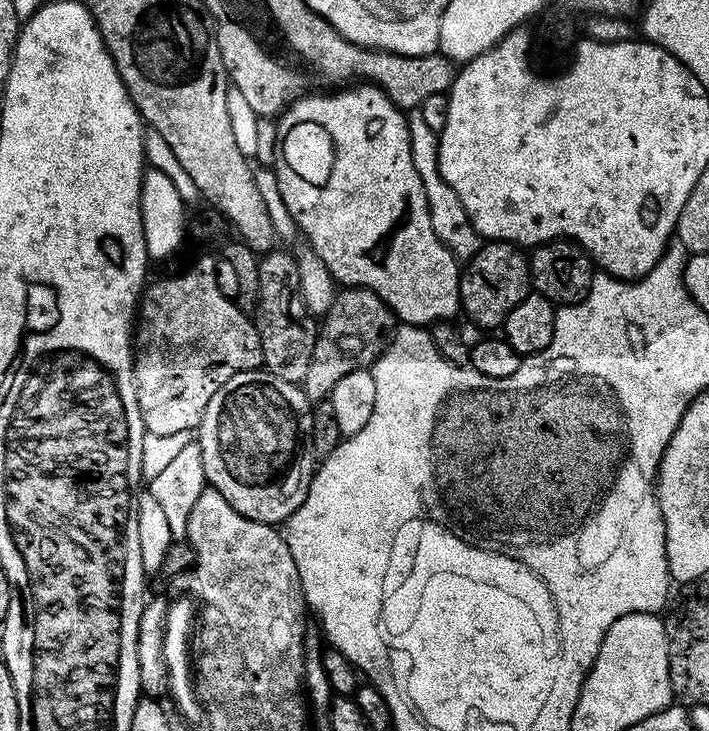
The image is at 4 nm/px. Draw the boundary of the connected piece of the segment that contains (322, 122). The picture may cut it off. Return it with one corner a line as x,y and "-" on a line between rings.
367,82
357,83
355,86
345,87
343,90
333,91
331,94
305,94
292,101
287,108
284,109
282,115
279,117
278,123
284,133
280,136
280,153
276,156
276,172
274,172
274,179
278,182
278,190
282,194
282,202
286,202
286,210
290,210
292,215
293,225
297,229
300,228
304,231
304,236
308,239
307,247
311,251
315,252
322,263
326,266
326,270
332,275
333,281
337,285
347,286
349,288
369,288
374,294
378,294
378,298
382,298
388,303
388,309
391,310
393,317
397,321
406,324
418,324
421,326
432,326
435,320
448,320
455,312
461,311
460,306
460,274
462,271
461,265
456,259
456,255
451,252
445,244
438,238
438,234
434,230
432,225
432,219
430,218
430,206
426,202
426,186
422,186
422,178
418,178
418,170
414,170
414,158
410,154
410,130
408,129
408,117
401,109
397,108
396,103
388,97
381,88
376,87
374,84

